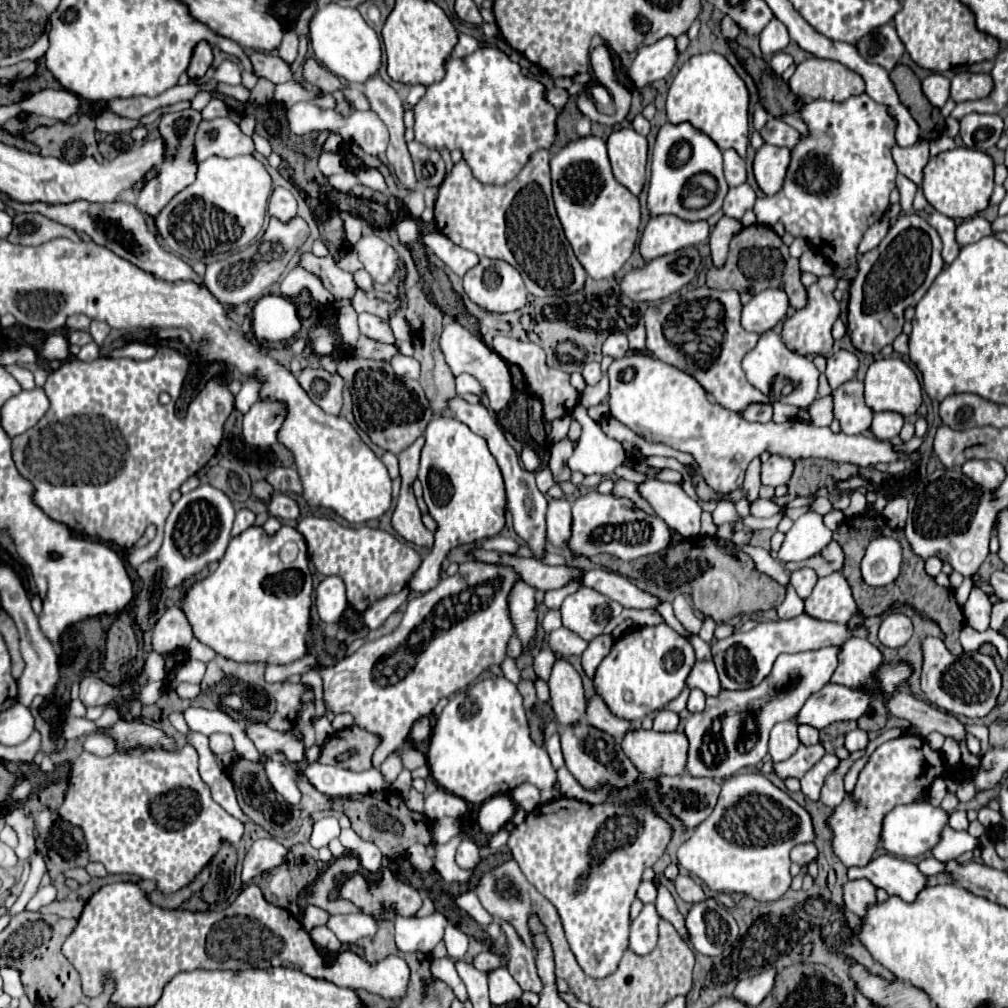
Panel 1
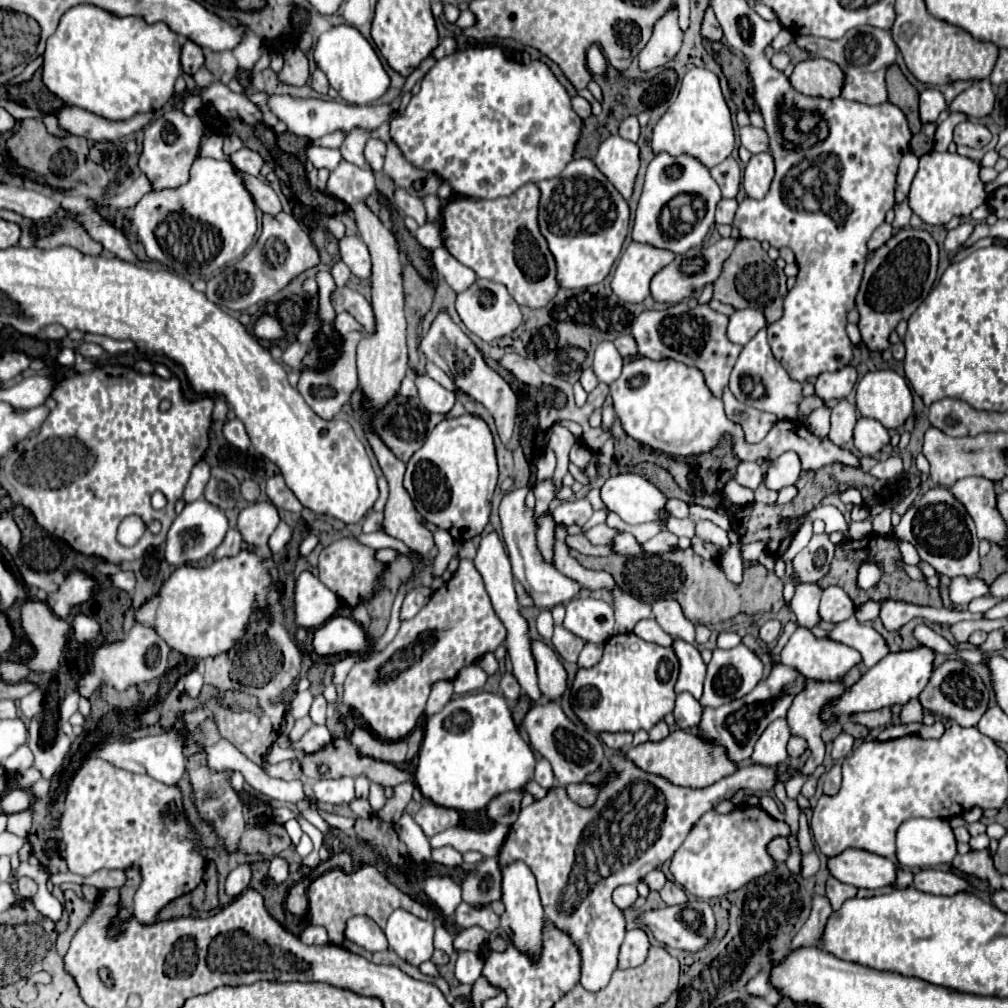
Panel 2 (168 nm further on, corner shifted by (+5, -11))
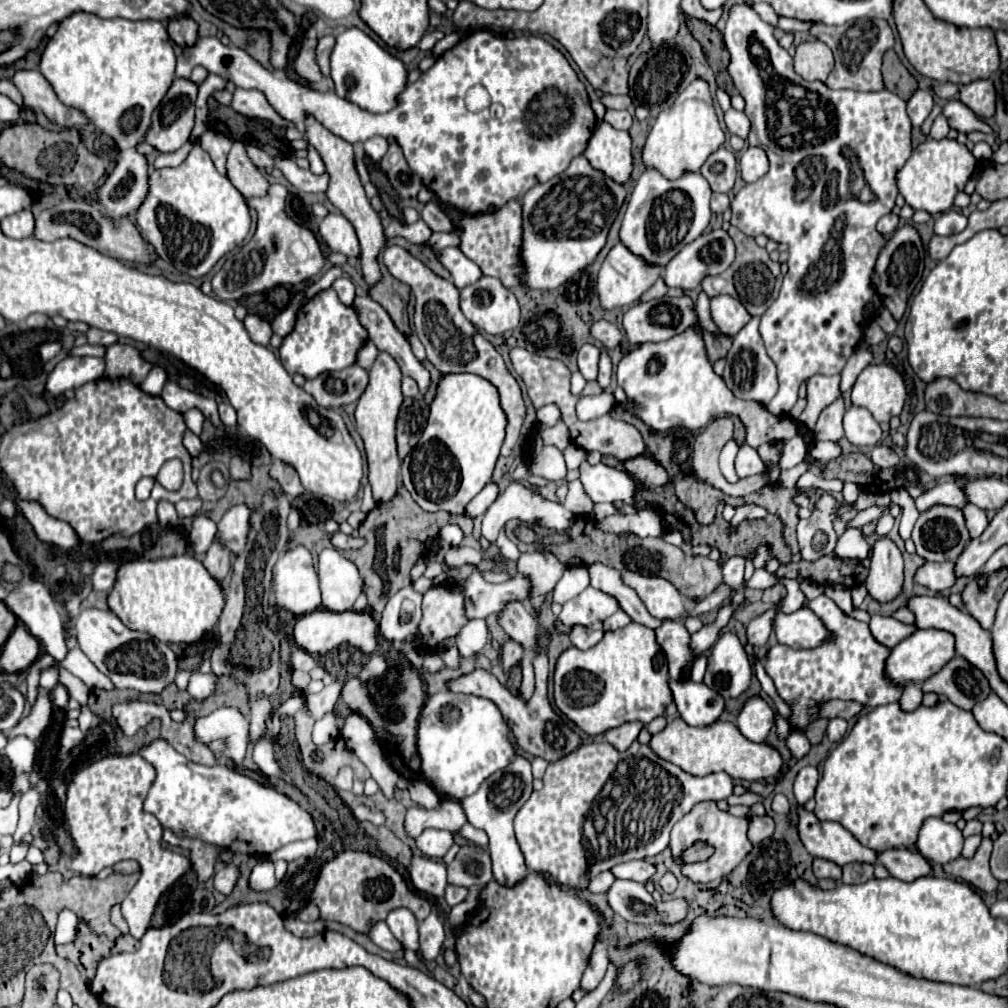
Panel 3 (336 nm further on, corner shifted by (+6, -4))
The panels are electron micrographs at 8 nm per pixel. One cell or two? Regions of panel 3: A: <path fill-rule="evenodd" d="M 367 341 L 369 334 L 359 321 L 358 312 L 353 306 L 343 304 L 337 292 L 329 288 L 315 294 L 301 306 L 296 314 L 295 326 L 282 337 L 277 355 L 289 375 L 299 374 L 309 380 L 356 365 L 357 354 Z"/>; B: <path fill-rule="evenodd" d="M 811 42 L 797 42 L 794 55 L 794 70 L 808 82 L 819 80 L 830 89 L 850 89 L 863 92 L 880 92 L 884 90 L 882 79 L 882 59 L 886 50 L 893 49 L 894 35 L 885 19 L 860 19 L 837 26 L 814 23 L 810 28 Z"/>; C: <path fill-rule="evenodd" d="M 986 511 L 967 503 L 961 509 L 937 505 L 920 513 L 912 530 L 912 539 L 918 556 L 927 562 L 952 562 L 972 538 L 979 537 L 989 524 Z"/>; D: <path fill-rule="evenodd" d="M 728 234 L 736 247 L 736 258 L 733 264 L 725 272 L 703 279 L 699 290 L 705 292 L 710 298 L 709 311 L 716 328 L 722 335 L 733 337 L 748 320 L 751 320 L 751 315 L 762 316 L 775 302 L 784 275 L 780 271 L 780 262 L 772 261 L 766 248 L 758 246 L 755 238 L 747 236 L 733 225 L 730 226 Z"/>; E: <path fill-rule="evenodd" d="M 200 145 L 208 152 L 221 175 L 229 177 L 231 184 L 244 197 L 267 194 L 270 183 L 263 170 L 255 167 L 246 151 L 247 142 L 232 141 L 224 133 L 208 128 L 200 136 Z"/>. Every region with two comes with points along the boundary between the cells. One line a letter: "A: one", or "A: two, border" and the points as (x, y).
A: one
B: two, border (811, 38), (822, 41), (830, 49), (833, 57), (833, 66), (824, 82)
C: two, border (961, 509), (960, 512), (964, 519), (964, 524), (971, 538)
D: two, border (710, 299), (715, 295), (728, 294), (734, 297), (752, 314)
E: two, border (232, 141), (225, 161), (225, 169), (228, 176)

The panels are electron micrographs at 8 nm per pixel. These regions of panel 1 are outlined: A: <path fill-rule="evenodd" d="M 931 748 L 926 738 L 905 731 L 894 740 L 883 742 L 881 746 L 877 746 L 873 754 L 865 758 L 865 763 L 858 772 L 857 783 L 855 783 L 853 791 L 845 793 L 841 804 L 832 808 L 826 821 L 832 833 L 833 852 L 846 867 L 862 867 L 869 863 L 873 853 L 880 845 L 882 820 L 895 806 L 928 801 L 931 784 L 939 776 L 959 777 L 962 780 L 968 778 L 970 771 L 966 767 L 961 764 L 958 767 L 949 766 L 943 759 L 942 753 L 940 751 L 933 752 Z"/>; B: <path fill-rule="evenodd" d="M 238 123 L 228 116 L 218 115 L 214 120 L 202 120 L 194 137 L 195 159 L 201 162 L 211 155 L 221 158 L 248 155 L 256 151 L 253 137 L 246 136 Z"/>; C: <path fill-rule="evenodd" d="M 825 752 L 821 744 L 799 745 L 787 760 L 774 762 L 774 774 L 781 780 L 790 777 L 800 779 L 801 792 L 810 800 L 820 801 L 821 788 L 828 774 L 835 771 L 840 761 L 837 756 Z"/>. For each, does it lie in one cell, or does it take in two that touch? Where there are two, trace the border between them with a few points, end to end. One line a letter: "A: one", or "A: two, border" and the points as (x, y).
A: one
B: one
C: two, border (825, 753), (820, 760), (799, 778)

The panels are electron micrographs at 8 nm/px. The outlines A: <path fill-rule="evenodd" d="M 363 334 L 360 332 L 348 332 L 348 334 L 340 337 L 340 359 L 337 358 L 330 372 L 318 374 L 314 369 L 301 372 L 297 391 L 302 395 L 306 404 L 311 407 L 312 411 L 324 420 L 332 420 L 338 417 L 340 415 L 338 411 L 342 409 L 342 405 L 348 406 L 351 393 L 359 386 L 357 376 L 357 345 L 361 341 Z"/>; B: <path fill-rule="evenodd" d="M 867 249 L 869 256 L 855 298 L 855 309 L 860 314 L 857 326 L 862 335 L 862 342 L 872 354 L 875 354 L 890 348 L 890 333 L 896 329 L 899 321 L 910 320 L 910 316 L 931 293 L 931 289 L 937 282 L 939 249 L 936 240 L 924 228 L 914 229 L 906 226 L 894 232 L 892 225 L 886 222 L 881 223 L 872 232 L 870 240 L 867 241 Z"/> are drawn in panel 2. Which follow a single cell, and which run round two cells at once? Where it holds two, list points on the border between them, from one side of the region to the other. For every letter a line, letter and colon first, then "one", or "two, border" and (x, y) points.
A: one
B: two, border (894, 232), (881, 246), (869, 254)

